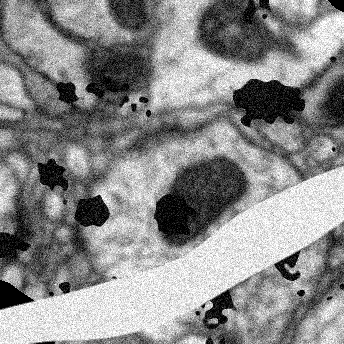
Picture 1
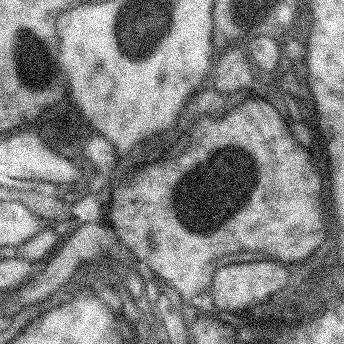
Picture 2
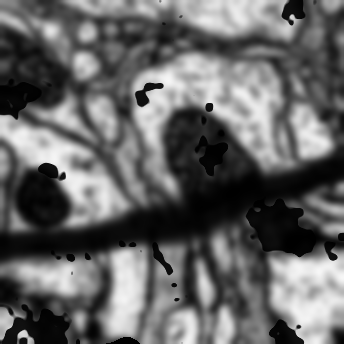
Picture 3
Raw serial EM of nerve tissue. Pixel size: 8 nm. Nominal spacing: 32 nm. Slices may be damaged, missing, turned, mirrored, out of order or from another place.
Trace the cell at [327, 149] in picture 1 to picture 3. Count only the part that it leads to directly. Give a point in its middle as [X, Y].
[85, 63]

